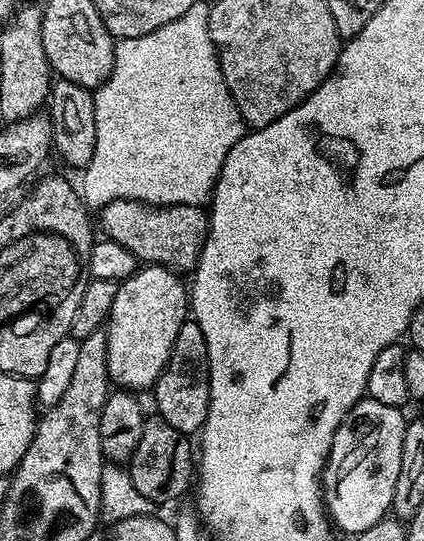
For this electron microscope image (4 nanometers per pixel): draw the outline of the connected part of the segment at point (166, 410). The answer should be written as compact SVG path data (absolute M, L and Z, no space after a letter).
M188 318L181 330L177 330L177 342L173 342L169 362L155 384L153 395L155 408L159 411L156 412L158 419L169 422L173 430L192 434L191 432L198 433L202 429L211 397L211 367L205 334L201 334L201 326L194 318Z

